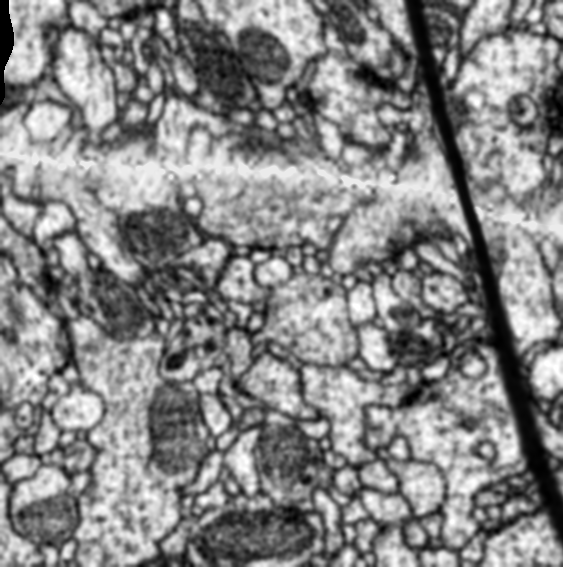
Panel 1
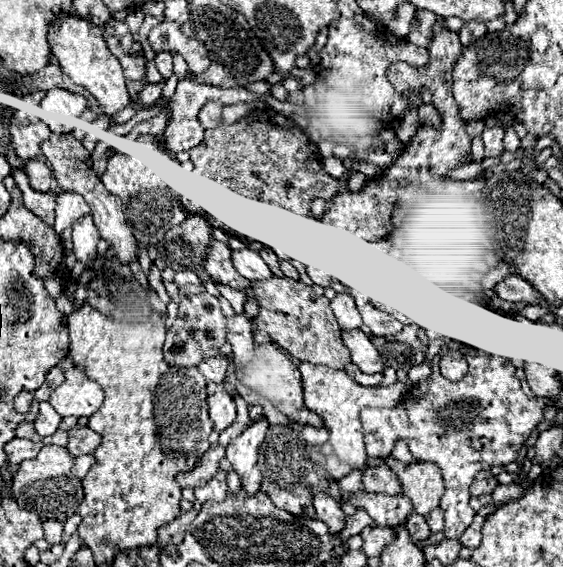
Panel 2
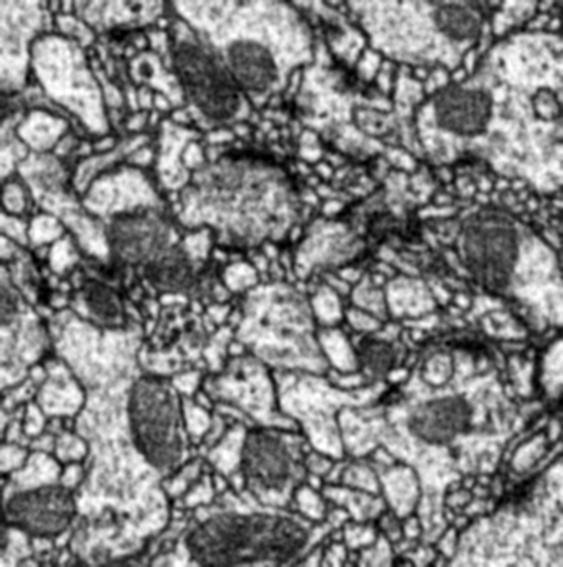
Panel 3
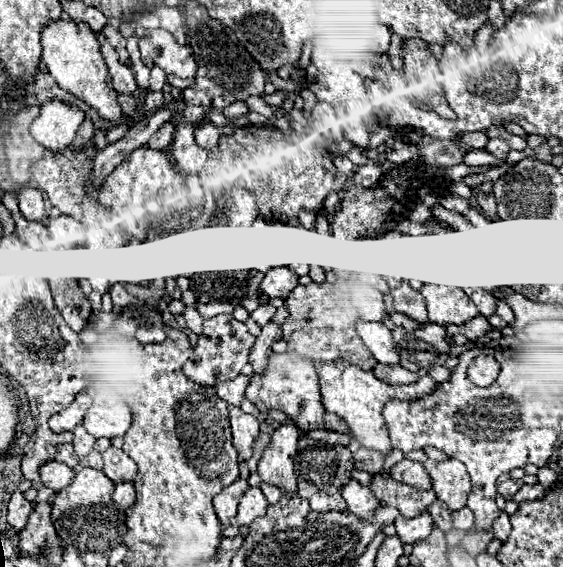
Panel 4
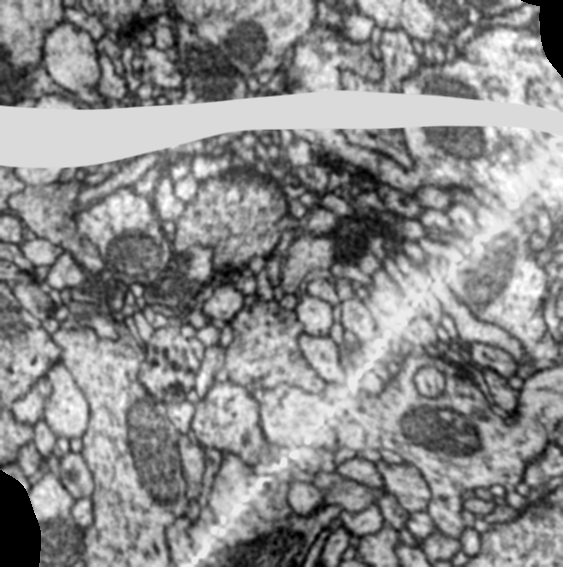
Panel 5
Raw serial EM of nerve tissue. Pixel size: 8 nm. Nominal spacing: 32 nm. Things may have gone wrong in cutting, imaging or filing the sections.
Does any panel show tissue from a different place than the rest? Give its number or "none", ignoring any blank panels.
none

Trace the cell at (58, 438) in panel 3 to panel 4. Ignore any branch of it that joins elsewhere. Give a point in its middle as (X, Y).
(119, 467)

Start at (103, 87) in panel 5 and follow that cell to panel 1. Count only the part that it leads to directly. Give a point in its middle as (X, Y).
(125, 80)

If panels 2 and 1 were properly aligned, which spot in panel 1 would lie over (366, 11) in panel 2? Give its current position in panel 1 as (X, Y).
(352, 50)

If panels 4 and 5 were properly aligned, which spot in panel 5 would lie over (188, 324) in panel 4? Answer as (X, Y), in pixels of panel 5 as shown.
(138, 331)

